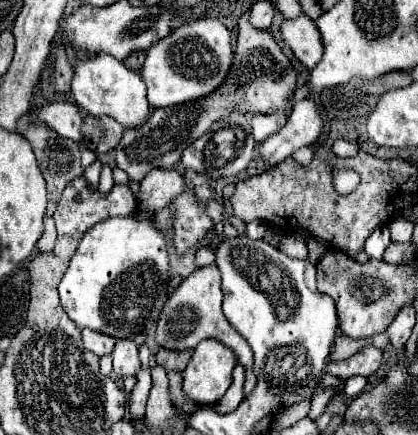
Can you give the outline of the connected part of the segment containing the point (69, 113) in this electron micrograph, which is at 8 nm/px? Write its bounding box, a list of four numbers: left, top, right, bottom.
[37,101,83,143]

